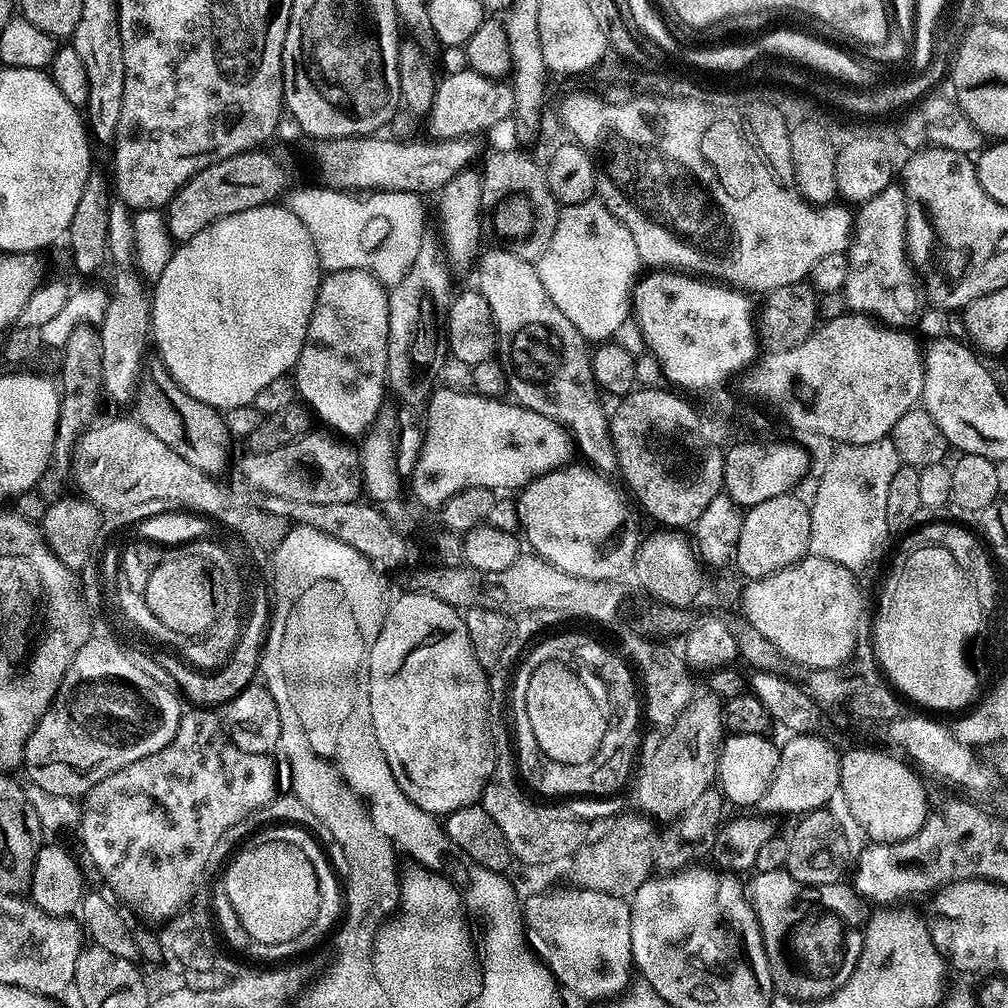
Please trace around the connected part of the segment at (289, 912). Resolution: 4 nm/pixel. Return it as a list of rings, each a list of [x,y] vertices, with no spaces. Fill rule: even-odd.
[[[265,839],[263,843],[245,852],[237,851],[223,869],[222,881],[230,903],[252,942],[257,945],[290,942],[298,938],[298,934],[302,934],[318,914],[318,878],[314,874],[314,866],[310,866],[308,854],[298,850],[298,846],[281,840]]]

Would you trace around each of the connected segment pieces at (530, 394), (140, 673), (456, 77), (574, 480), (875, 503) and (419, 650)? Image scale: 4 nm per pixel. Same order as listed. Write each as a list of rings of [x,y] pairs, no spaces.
[[[495,246],[489,249],[489,252],[485,251],[478,260],[478,265],[480,264],[478,290],[486,298],[492,311],[498,359],[504,365],[504,373],[508,379],[508,392],[516,395],[513,396],[515,403],[523,408],[534,410],[538,414],[544,414],[546,418],[552,418],[554,422],[567,429],[579,455],[581,452],[585,456],[583,459],[593,469],[615,469],[617,467],[616,447],[612,441],[612,434],[608,430],[610,416],[606,408],[604,412],[604,404],[600,401],[602,396],[592,373],[589,341],[585,340],[584,335],[576,329],[574,322],[570,322],[570,318],[566,318],[566,314],[562,314],[562,310],[554,306],[550,294],[546,294],[546,286],[542,286],[542,278],[532,260],[523,260],[518,258],[518,254],[510,254]]]
[[[99,634],[87,640],[70,662],[52,705],[46,714],[42,714],[26,742],[23,767],[28,768],[28,776],[33,780],[31,783],[42,790],[50,790],[50,794],[83,798],[103,779],[110,778],[140,758],[158,754],[158,750],[174,738],[180,725],[182,707],[181,697],[157,676],[151,676],[138,661],[131,660],[118,641]]]
[[[471,70],[447,74],[437,83],[434,102],[426,113],[426,132],[433,141],[454,140],[463,136],[475,137],[476,132],[496,128],[515,110],[515,98],[511,83],[500,78],[483,76]]]
[[[572,462],[567,467],[555,468],[552,472],[538,476],[519,489],[516,505],[516,519],[519,531],[533,553],[550,562],[558,570],[576,576],[578,579],[619,581],[623,572],[633,567],[636,551],[640,548],[642,532],[636,529],[636,520],[624,501],[624,496],[607,480],[607,475]]]
[[[890,438],[870,444],[839,445],[835,450],[822,472],[814,502],[809,507],[811,532],[808,553],[838,562],[839,565],[860,574],[881,554],[882,548],[890,539],[889,524],[886,522],[887,489],[894,474],[902,466],[902,461]]]
[[[411,590],[393,599],[388,606],[388,613],[382,622],[382,630],[378,630],[378,639],[368,655],[368,689],[370,690],[370,718],[374,718],[374,734],[378,738],[378,746],[382,746],[382,754],[406,798],[414,802],[422,810],[443,818],[449,812],[462,810],[466,806],[477,803],[484,788],[493,779],[492,771],[496,768],[496,752],[492,749],[492,732],[488,729],[488,676],[489,673],[478,662],[474,654],[474,646],[470,642],[470,634],[466,630],[466,622],[461,609],[442,602],[432,592]]]

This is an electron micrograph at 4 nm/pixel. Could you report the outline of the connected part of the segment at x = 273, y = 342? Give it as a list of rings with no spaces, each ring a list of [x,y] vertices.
[[[273,202],[270,204],[263,204],[262,206],[258,206],[257,208],[251,208],[250,210],[242,210],[238,214],[230,214],[226,218],[222,218],[218,222],[214,222],[210,225],[206,230],[202,230],[198,234],[194,234],[194,238],[190,238],[189,240],[183,241],[172,252],[169,261],[166,262],[164,267],[159,269],[158,274],[160,277],[156,280],[156,292],[151,293],[152,298],[152,330],[150,333],[151,339],[154,341],[154,348],[160,351],[160,360],[164,363],[164,368],[167,375],[174,381],[174,383],[179,386],[181,390],[183,390],[186,394],[190,394],[190,398],[194,398],[198,402],[202,402],[203,404],[209,404],[211,408],[215,408],[217,410],[227,410],[229,408],[237,408],[238,406],[246,406],[247,404],[252,404],[254,402],[254,398],[258,398],[258,393],[263,390],[264,387],[267,386],[269,382],[274,382],[274,378],[278,378],[279,376],[289,375],[295,369],[296,363],[298,362],[298,358],[302,354],[302,346],[306,342],[306,338],[308,337],[308,327],[310,326],[310,318],[312,317],[312,311],[314,310],[314,306],[316,305],[316,299],[318,298],[318,292],[320,290],[320,281],[322,279],[322,269],[320,266],[320,258],[316,254],[316,247],[312,244],[312,239],[310,238],[310,234],[306,230],[306,226],[304,223],[292,213],[292,209],[287,206],[281,206],[279,203]]]

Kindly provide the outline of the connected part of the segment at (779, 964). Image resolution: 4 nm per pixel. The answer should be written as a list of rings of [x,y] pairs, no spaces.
[[[784,868],[756,872],[753,877],[752,881],[747,881],[746,895],[758,918],[773,989],[794,1000],[824,1000],[827,996],[833,996],[850,978],[850,974],[854,974],[854,966],[862,954],[866,911],[861,897],[856,895],[855,887],[848,885],[847,888],[844,882],[803,884]]]

